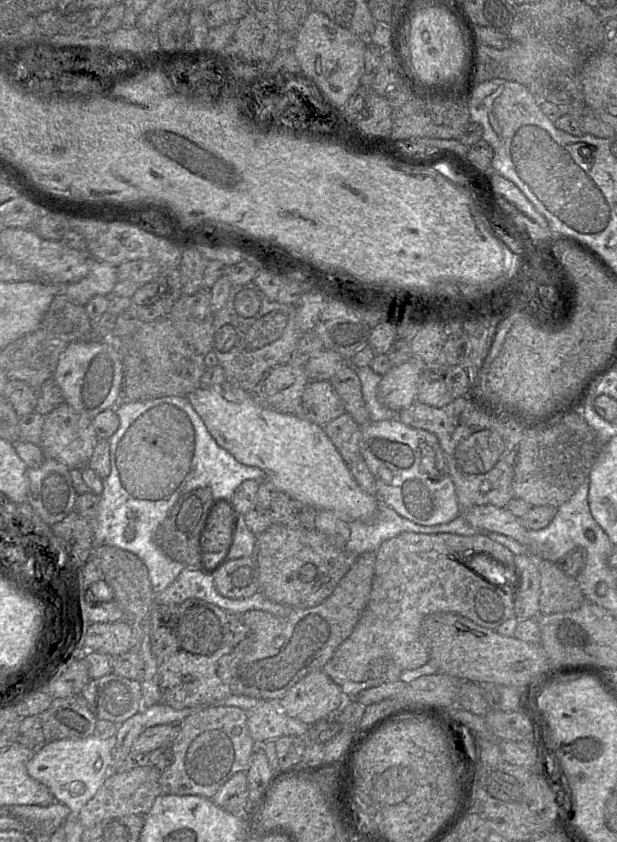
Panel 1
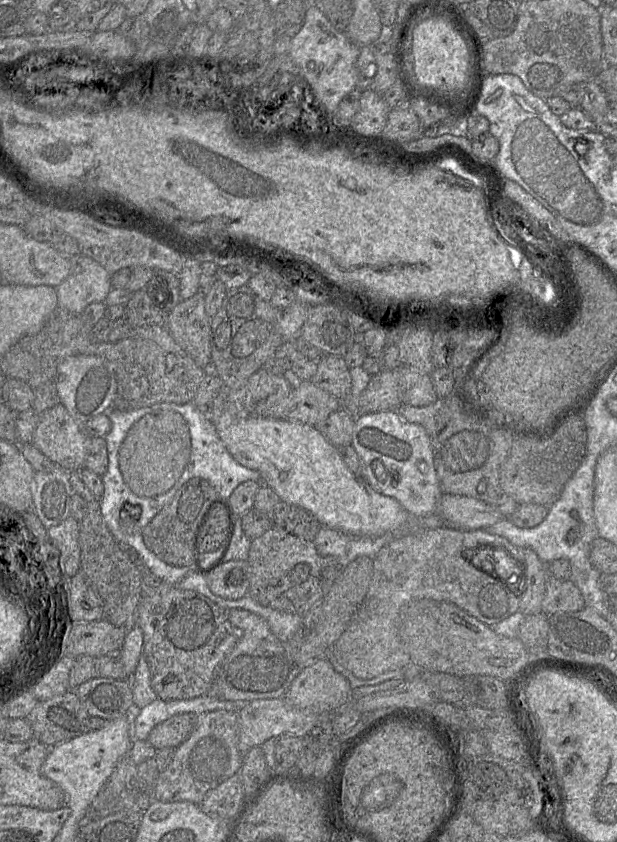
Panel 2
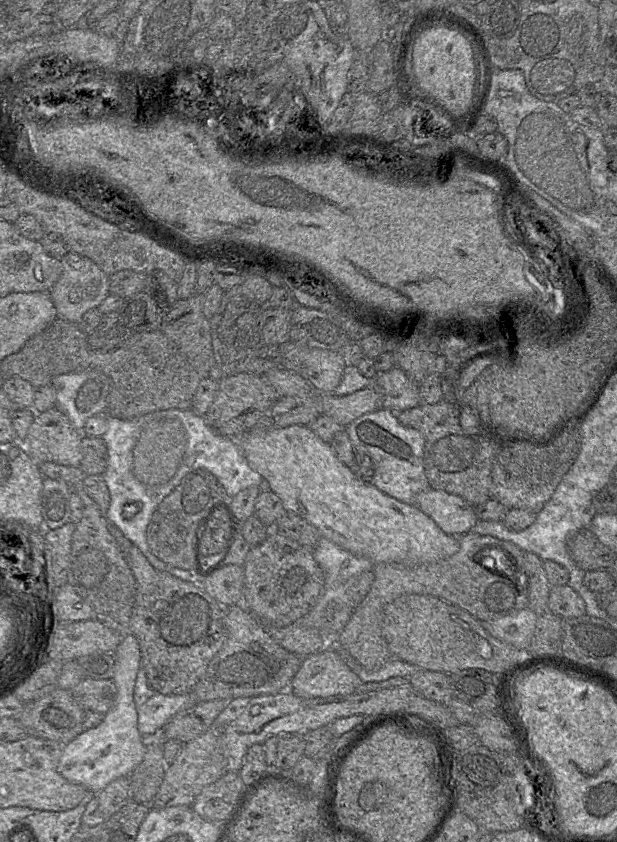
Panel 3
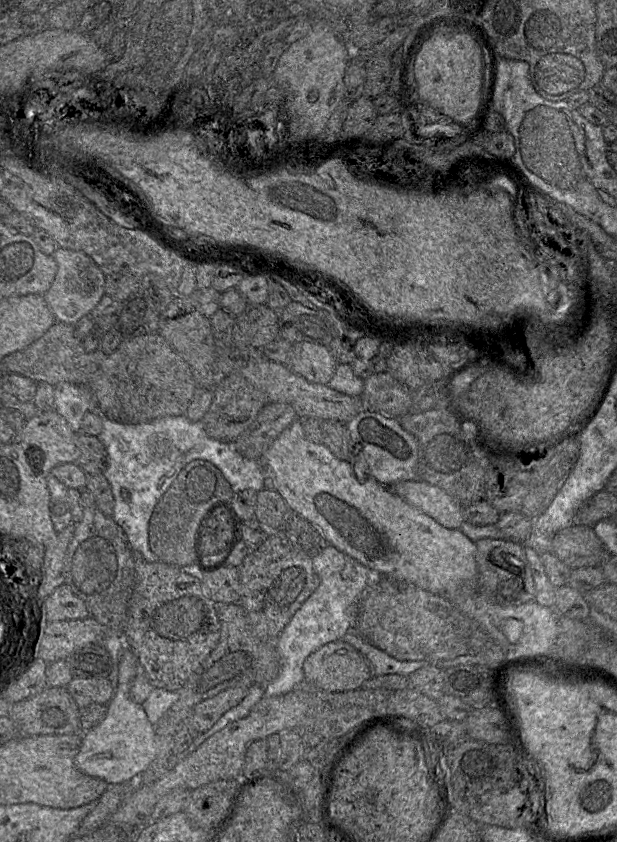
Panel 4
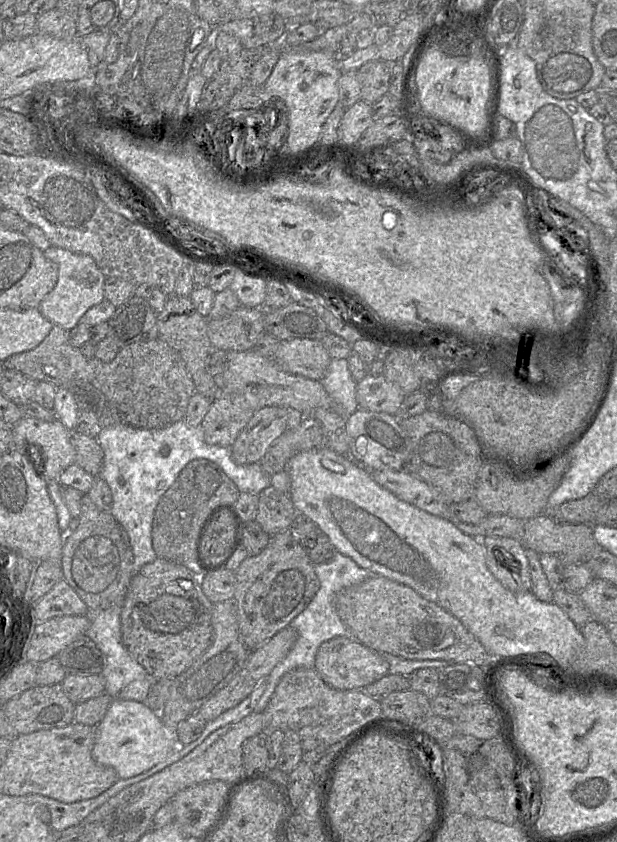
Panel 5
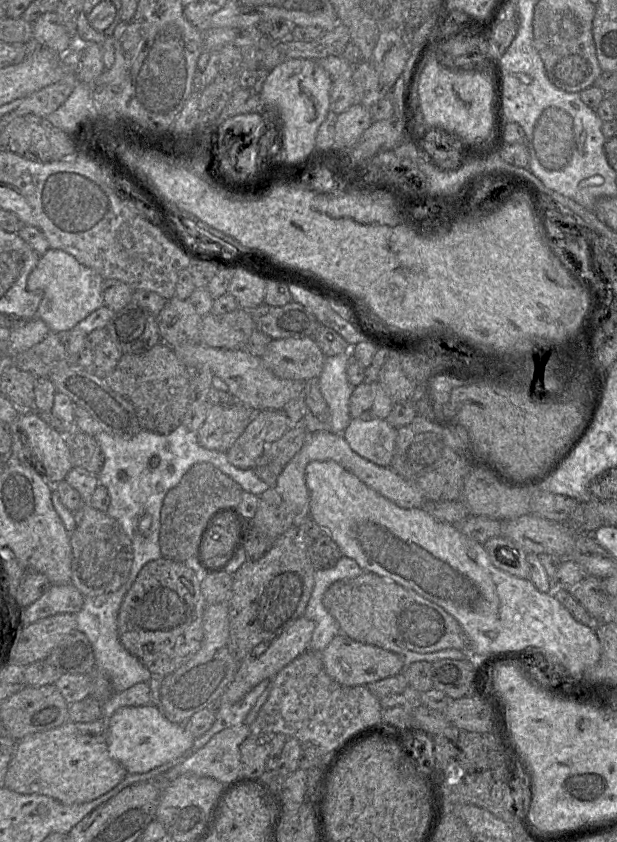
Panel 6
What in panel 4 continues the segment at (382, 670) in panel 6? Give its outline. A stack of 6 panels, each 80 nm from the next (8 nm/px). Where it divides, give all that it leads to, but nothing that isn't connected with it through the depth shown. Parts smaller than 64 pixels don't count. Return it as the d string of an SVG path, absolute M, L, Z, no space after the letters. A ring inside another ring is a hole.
M343 640L327 643L310 654L303 663L303 672L305 682L330 693L359 689L372 677L365 658L354 646Z

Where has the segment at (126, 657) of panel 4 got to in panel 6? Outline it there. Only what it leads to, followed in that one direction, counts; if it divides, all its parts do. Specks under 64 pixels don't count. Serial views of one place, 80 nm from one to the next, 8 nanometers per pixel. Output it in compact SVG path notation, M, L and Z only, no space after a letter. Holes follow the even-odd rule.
M127 706L118 709L109 719L108 753L127 773L145 773L182 757L191 751L194 738L183 725L170 722L158 706Z

